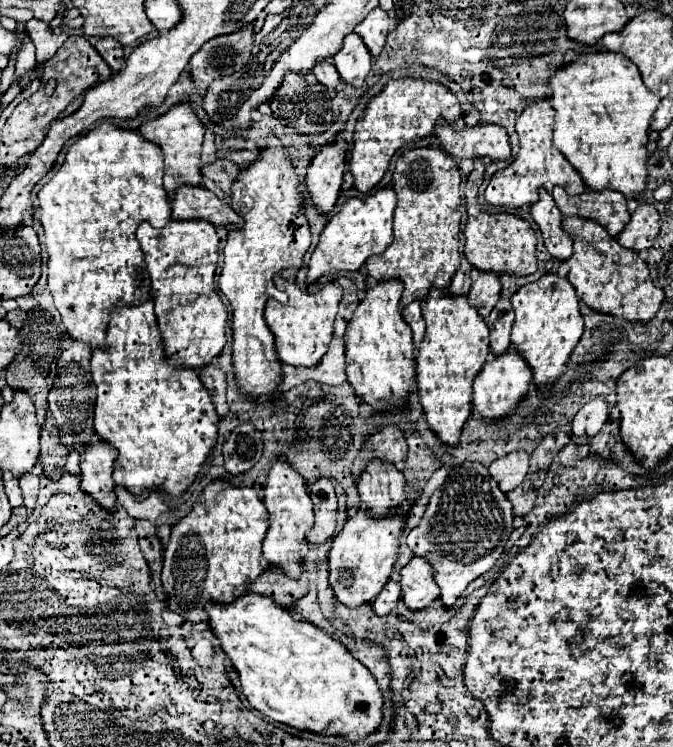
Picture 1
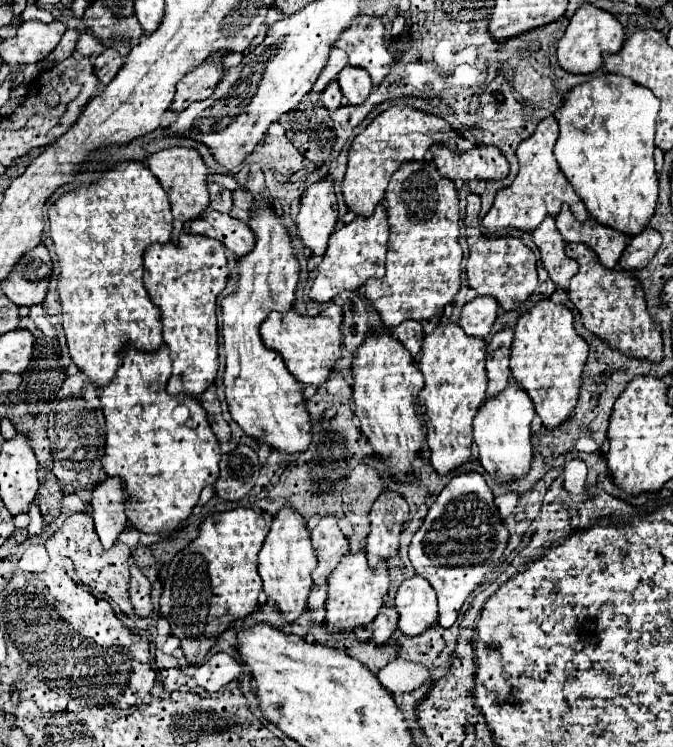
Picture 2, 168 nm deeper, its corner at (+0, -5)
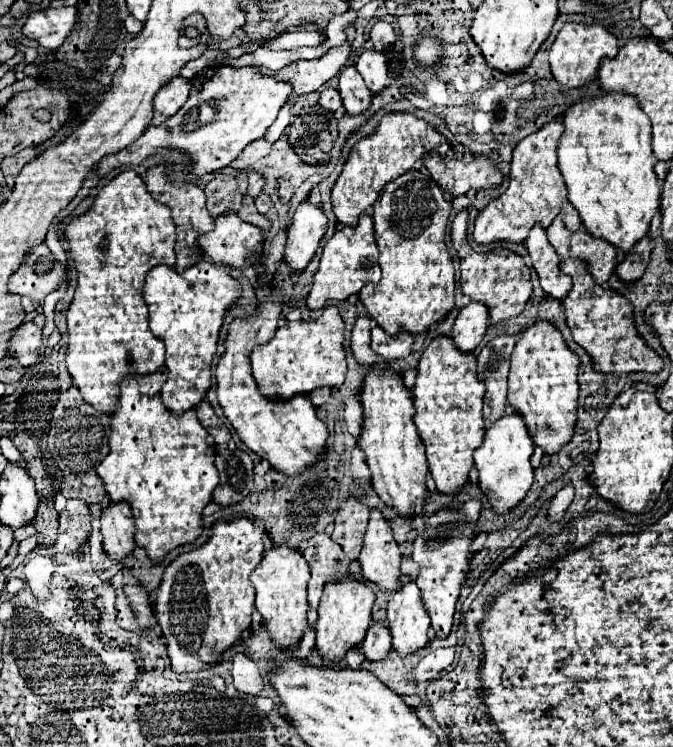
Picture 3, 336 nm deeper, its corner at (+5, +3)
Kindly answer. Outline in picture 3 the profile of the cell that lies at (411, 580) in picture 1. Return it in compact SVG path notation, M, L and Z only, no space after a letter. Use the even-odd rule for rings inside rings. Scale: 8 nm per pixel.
M406 583L388 601L388 629L392 635L392 649L406 657L428 645L430 617L422 609L422 597L416 583Z

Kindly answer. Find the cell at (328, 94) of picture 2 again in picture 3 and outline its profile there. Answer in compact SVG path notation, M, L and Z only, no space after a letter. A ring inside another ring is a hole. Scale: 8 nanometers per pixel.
M324 89L322 95L320 95L320 105L330 111L330 113L336 113L340 107L342 107L342 99L340 99L340 93L336 89Z

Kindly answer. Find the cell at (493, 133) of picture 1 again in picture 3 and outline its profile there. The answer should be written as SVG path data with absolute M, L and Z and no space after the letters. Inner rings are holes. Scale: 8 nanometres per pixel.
M436 153L426 155L424 167L430 171L430 177L438 183L438 187L454 197L466 195L468 191L480 191L480 189L494 189L502 183L502 173L494 167L494 163L486 157L472 157L472 161L456 159L456 161L444 161Z

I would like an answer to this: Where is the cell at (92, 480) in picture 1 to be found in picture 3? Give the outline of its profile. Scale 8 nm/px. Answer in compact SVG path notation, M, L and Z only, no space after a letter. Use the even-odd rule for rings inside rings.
M126 503L110 505L102 511L100 517L102 535L104 535L104 551L116 559L124 561L132 557L134 551L134 517Z

